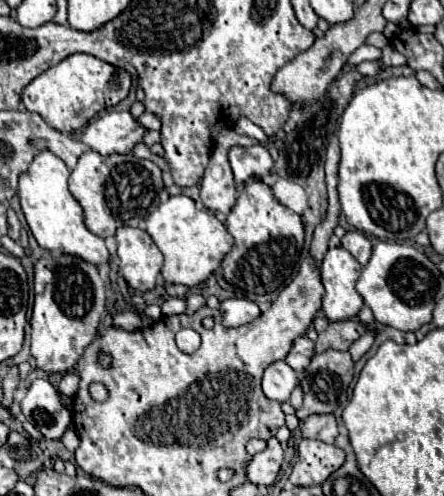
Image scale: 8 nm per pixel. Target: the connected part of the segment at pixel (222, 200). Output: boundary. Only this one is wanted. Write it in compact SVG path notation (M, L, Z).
M224 129L218 135L216 151L210 157L210 163L200 183L200 199L204 201L206 209L222 211L224 215L230 213L230 209L236 203L236 187L234 187L232 169L228 163L228 151L232 147L244 147L244 145L252 147L256 143L258 143L256 139L238 135L234 129Z

